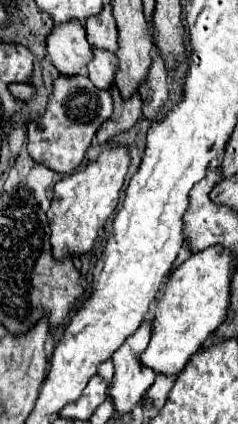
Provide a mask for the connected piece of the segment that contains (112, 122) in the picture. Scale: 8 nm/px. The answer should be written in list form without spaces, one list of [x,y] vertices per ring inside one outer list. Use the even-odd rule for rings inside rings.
[[[115,88],[113,90],[113,102],[115,102],[113,116],[109,118],[109,122],[103,122],[103,126],[97,132],[99,144],[105,144],[115,134],[121,134],[121,132],[133,128],[141,118],[141,98],[139,98],[139,94],[135,94],[135,98],[121,100],[121,94]]]

